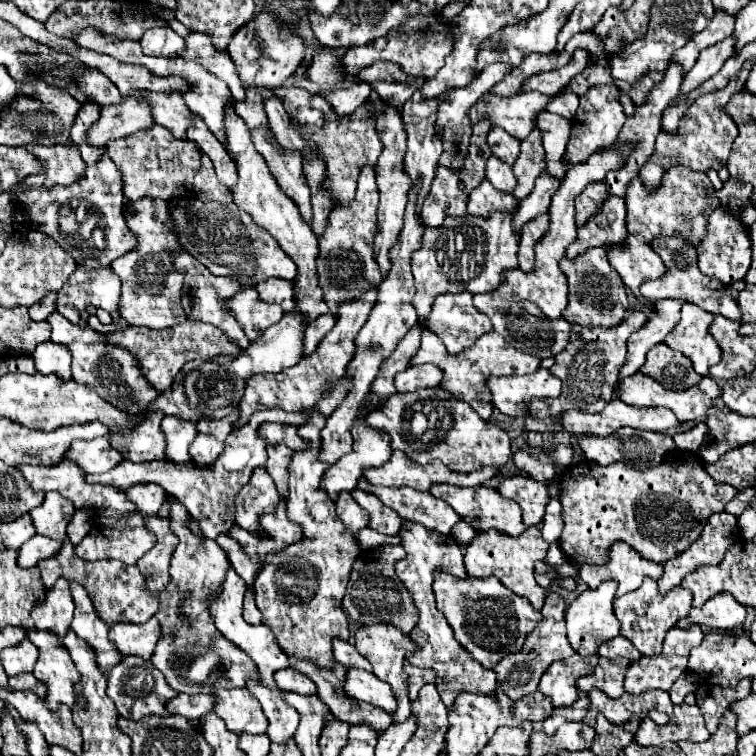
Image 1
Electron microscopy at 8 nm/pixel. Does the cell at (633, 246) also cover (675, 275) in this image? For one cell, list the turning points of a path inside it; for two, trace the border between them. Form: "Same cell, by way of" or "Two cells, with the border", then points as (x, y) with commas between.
Two cells, with the border (651, 245), (652, 249), (662, 258), (666, 266), (666, 273), (660, 279), (642, 283), (640, 293), (646, 299), (655, 302)

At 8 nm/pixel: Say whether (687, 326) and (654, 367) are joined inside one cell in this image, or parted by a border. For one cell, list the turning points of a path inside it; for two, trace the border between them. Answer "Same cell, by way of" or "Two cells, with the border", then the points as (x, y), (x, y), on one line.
Two cells, with the border (664, 342), (670, 349), (679, 351), (688, 357), (692, 362), (694, 371), (702, 376)

